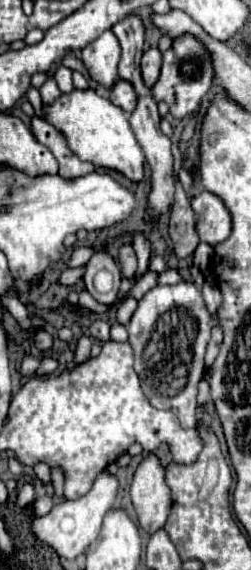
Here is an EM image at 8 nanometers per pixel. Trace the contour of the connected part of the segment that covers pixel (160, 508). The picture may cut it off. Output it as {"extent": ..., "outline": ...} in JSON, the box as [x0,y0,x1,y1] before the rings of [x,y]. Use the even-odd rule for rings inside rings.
{"extent":[131,454,171,534],"outline":[[[147,454],[135,470],[131,500],[145,532],[153,534],[165,526],[171,510],[171,490],[165,482],[165,466],[159,456]]]}

